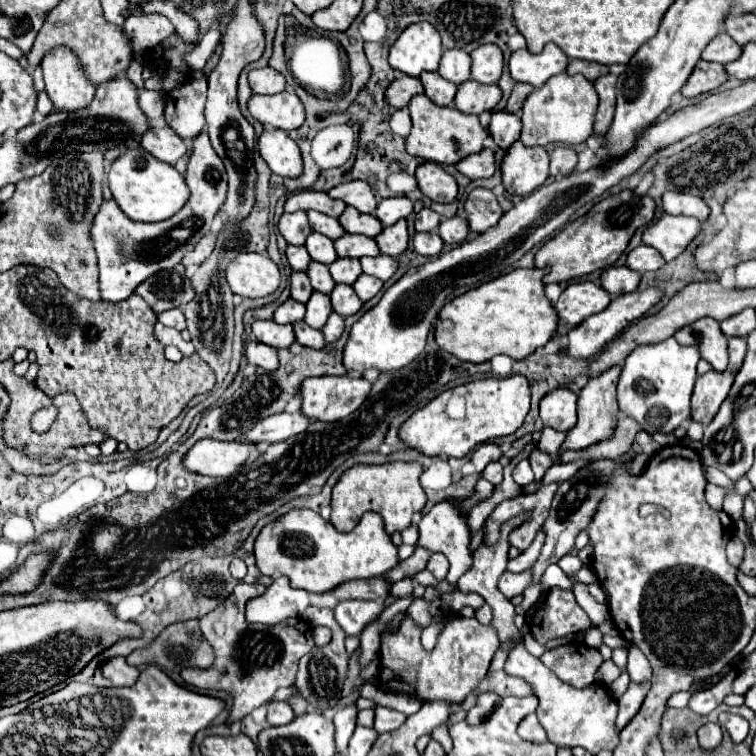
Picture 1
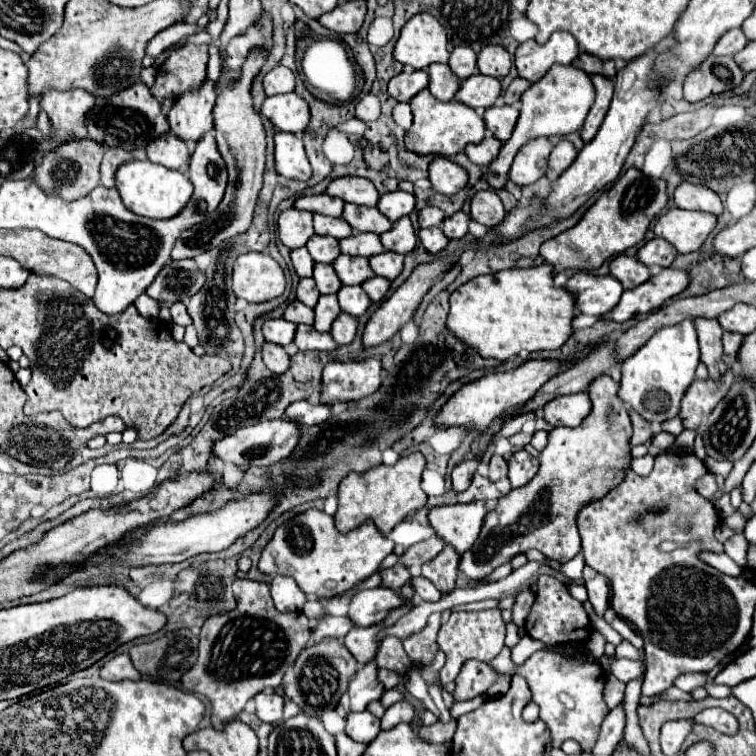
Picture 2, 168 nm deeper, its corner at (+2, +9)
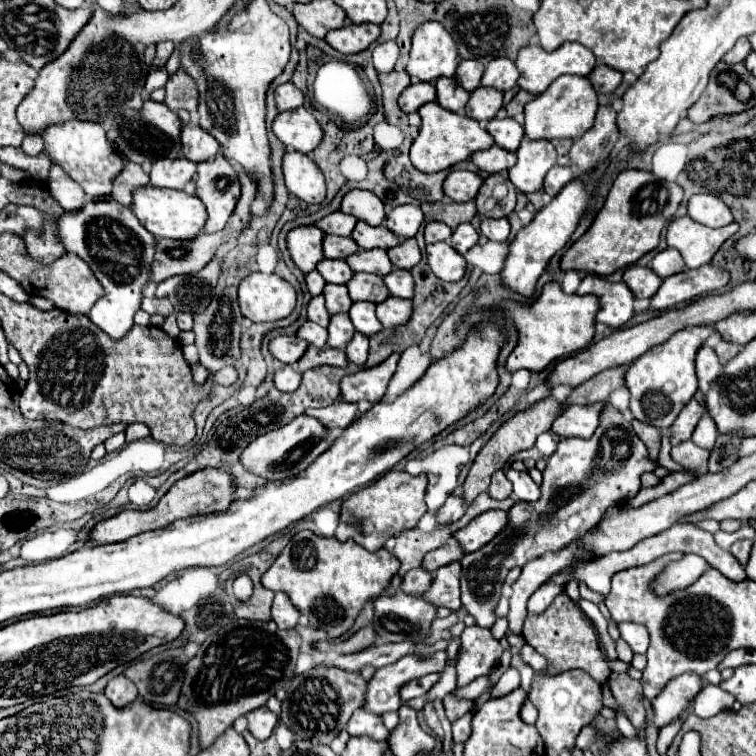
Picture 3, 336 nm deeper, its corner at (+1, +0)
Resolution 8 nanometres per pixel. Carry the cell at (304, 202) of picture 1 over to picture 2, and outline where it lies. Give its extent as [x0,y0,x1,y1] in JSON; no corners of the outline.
[295,194,345,218]

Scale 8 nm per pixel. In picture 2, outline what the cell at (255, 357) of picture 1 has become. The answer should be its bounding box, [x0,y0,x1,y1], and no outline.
[263,344,291,374]

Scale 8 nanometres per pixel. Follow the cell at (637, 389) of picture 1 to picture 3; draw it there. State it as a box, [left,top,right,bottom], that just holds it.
[626,327,708,429]

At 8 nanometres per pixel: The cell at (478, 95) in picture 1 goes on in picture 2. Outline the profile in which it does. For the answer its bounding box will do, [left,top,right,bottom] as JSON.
[457,74,501,108]

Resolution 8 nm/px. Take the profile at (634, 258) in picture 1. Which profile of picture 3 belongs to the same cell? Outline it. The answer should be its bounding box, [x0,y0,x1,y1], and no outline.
[650,247,686,279]

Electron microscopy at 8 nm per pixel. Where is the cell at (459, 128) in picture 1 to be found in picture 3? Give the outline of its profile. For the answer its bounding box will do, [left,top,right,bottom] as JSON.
[410,101,494,173]

